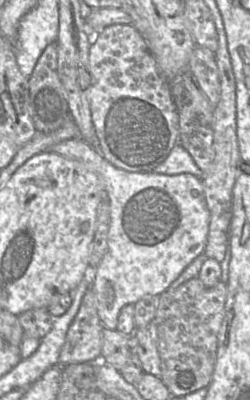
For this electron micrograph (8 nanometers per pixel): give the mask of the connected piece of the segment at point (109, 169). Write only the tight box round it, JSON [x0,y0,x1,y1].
[51,139,210,330]

